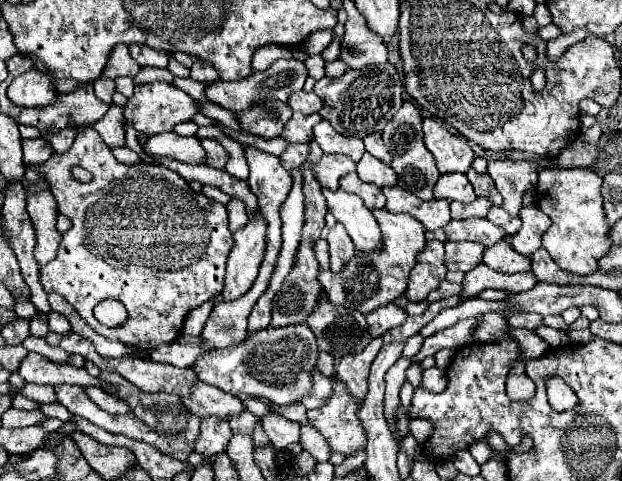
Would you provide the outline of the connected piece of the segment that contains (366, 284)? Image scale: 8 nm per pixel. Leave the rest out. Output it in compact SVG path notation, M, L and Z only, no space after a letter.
M385 208L373 210L373 216L379 222L383 246L377 252L357 252L355 258L351 258L341 272L331 270L320 271L317 280L323 286L327 298L333 304L341 304L345 308L353 308L363 312L365 316L371 314L375 308L385 306L399 298L409 280L409 272L413 270L417 252L425 246L425 230L421 228L421 222L415 220L409 214L393 214Z

